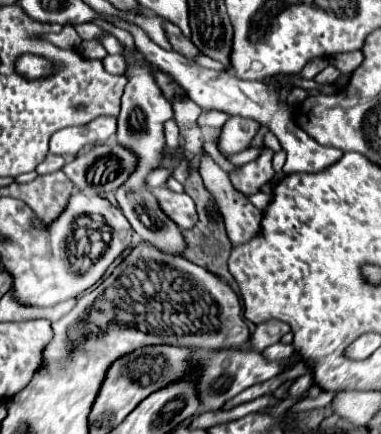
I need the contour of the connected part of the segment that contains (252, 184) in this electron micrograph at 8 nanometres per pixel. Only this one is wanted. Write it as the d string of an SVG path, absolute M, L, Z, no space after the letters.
M264 149L256 161L240 167L236 173L230 173L232 185L240 193L256 193L264 183L268 183L274 177L272 155L274 155L272 149Z

